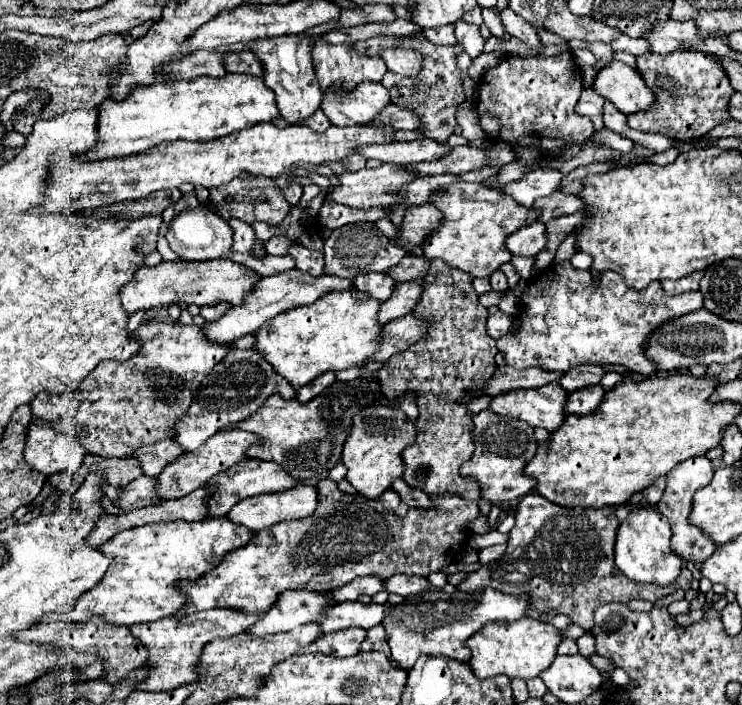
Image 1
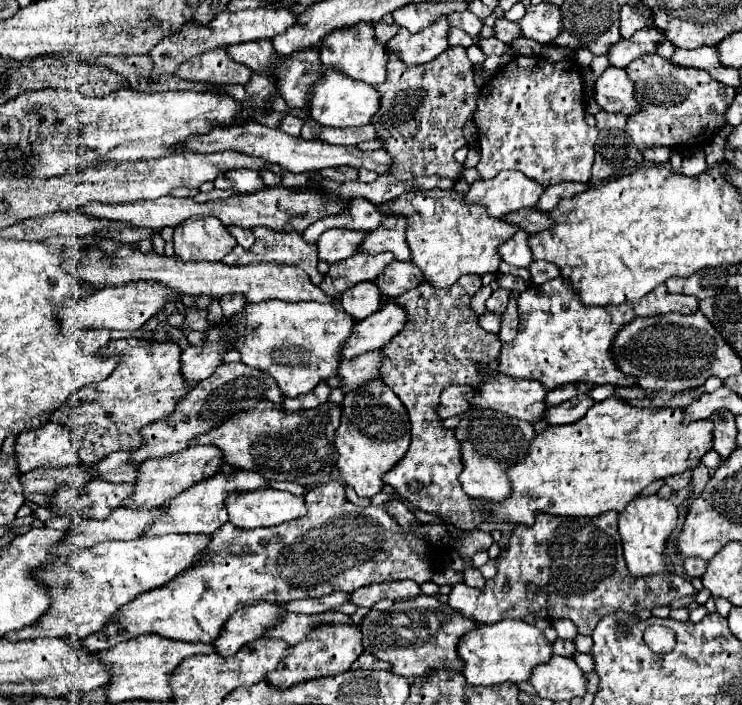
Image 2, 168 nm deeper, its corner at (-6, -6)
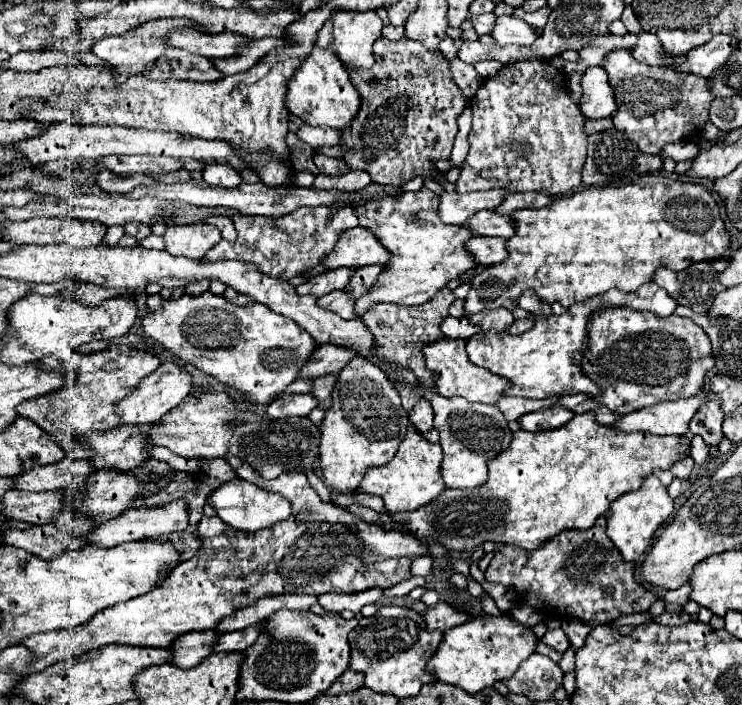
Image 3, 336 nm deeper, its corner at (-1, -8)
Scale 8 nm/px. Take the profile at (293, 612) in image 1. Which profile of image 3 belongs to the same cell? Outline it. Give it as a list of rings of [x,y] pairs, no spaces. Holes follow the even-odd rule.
[[[187,632],[175,640],[175,648],[171,648],[171,664],[177,668],[191,668],[199,664],[205,656],[213,652],[213,644],[217,640],[217,632]]]

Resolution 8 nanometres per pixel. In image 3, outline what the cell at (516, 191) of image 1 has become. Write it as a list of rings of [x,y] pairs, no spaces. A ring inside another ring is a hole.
[[[495,188],[495,190],[485,190],[485,192],[467,192],[467,194],[441,194],[441,204],[439,204],[439,218],[445,224],[463,224],[469,220],[475,212],[479,210],[493,210],[503,202],[505,190]]]

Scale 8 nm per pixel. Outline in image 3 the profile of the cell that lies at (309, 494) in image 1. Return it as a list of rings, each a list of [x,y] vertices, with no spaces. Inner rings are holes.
[[[239,478],[219,486],[217,490],[213,490],[207,498],[207,504],[211,508],[215,508],[217,516],[229,524],[235,530],[243,530],[243,532],[257,532],[263,528],[269,528],[281,520],[287,520],[287,516],[291,516],[291,504],[287,504],[287,498],[279,496],[277,492],[269,492],[263,490],[255,484],[247,484]]]

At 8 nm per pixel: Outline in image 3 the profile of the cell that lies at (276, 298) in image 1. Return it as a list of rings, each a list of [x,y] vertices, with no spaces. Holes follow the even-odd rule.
[[[171,362],[161,364],[153,374],[145,376],[131,394],[127,394],[119,404],[115,404],[115,414],[119,416],[119,426],[153,424],[163,414],[167,414],[171,408],[179,406],[189,392],[191,392],[191,374],[181,370],[177,364],[171,364]]]

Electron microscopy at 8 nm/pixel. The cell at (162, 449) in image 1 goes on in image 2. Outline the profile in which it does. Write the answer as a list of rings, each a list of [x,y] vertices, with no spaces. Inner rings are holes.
[[[112,452],[108,458],[94,464],[92,470],[98,478],[108,482],[136,482],[136,466],[130,456],[132,452]]]

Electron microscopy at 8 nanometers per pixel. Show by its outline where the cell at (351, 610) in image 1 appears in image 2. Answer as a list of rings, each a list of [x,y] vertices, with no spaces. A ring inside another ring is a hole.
[[[288,612],[288,614],[284,614],[284,620],[276,628],[272,628],[266,636],[268,638],[280,638],[280,640],[286,640],[290,644],[296,644],[296,642],[302,642],[312,632],[312,626],[318,626],[324,622],[344,622],[344,624],[360,628],[360,622],[354,622],[350,616],[346,616],[342,612],[326,612],[326,614],[294,614],[294,612]]]

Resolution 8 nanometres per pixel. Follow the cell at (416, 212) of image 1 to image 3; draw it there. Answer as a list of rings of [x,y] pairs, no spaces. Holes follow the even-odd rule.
[[[351,228],[339,236],[335,248],[323,256],[321,264],[325,270],[335,268],[359,268],[369,264],[387,264],[389,252],[379,244],[379,240],[367,228]]]

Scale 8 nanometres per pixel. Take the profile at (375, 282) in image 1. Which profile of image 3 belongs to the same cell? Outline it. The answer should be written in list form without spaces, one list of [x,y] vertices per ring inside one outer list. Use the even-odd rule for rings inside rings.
[[[345,290],[329,292],[327,296],[317,298],[317,304],[319,304],[321,308],[327,308],[327,310],[335,312],[335,314],[341,316],[343,320],[355,318],[355,312],[353,312],[353,298],[351,298],[351,294],[345,292]]]

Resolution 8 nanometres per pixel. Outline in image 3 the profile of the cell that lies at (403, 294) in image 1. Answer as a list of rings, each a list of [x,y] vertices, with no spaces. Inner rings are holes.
[[[321,344],[311,354],[311,360],[307,362],[307,366],[303,366],[299,370],[299,378],[313,380],[313,378],[327,376],[327,374],[339,374],[339,370],[353,356],[357,356],[357,354],[351,352],[351,350],[347,352],[347,348],[341,348],[341,346],[335,346],[335,344]]]

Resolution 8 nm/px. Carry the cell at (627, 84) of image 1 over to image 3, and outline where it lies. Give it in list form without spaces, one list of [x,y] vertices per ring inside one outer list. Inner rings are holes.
[[[599,66],[587,68],[587,72],[581,78],[581,88],[583,88],[583,102],[581,102],[583,106],[579,106],[579,110],[587,120],[609,118],[617,110],[613,88],[609,86],[607,72],[603,72],[603,68]]]

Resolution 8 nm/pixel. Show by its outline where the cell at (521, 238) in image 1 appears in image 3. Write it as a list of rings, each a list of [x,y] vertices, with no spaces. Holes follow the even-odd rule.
[[[473,236],[471,240],[467,240],[465,250],[475,258],[477,266],[493,266],[493,264],[499,264],[499,262],[503,262],[507,258],[503,238]]]

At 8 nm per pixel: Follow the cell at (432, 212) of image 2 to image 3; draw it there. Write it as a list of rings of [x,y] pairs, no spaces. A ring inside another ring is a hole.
[[[429,188],[419,192],[403,192],[383,200],[367,200],[367,204],[355,208],[359,226],[371,230],[375,238],[391,252],[391,260],[383,266],[379,280],[371,286],[365,298],[355,300],[355,314],[367,312],[377,302],[389,302],[397,306],[419,306],[435,296],[445,282],[459,278],[463,272],[475,268],[475,260],[467,256],[465,242],[471,232],[463,226],[447,226],[437,216],[439,196]]]

